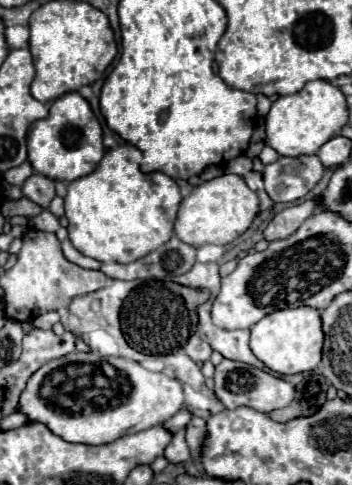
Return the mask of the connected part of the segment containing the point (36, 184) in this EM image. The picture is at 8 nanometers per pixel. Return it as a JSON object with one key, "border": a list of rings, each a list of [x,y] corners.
{"border":[[[34,173],[34,175],[30,175],[30,177],[24,181],[22,193],[24,193],[24,197],[28,197],[30,201],[38,203],[42,209],[48,209],[50,201],[52,201],[54,195],[56,195],[56,193],[54,193],[54,181],[48,179],[48,177],[44,177],[44,175]]]}

